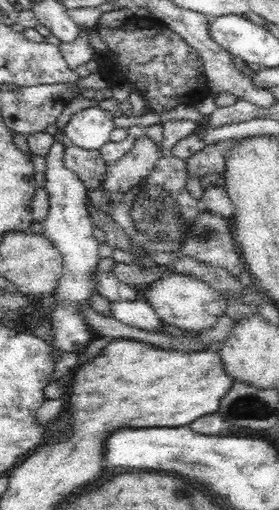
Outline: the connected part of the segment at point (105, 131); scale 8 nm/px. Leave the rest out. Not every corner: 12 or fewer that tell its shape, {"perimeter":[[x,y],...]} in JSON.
{"perimeter":[[96,105],[74,114],[63,134],[99,150],[115,129],[114,114]]}

